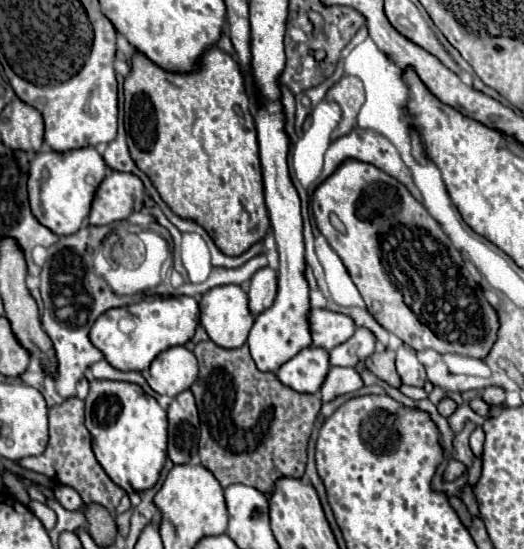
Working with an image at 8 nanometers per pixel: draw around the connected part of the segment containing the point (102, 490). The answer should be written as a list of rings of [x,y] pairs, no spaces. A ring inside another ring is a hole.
[[[67,399],[63,405],[51,407],[49,409],[49,443],[47,443],[45,453],[41,453],[39,457],[25,457],[19,461],[19,465],[29,471],[43,473],[57,483],[73,487],[81,495],[83,503],[99,503],[109,513],[113,513],[115,507],[119,505],[121,497],[125,495],[125,491],[121,487],[117,487],[107,477],[103,467],[97,463],[97,459],[91,451],[91,435],[85,429],[83,419],[85,419],[85,415],[83,415],[81,399]]]

